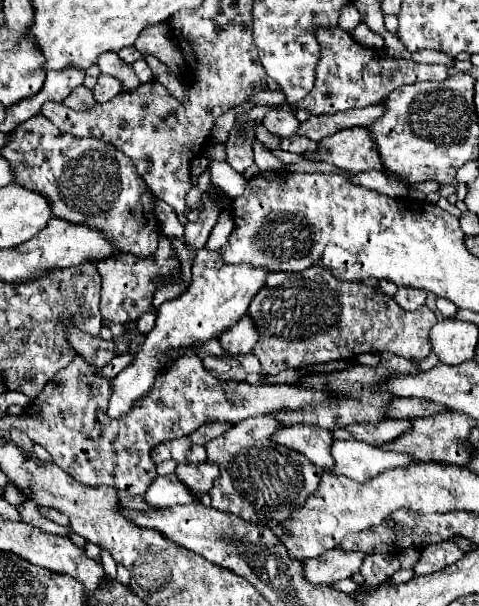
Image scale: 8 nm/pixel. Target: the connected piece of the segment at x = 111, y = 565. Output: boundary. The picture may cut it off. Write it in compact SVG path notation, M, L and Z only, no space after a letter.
M106 550L101 551L101 558L102 558L102 564L104 567L104 570L106 572L106 578L105 578L105 584L103 584L103 587L109 585L112 580L116 578L117 572L116 572L116 562L110 555L110 553Z

